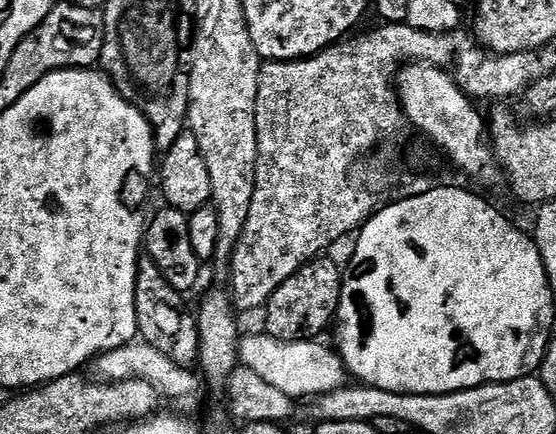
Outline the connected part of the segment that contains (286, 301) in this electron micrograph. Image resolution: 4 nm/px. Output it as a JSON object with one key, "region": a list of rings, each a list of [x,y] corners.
{"region":[[[330,255],[315,257],[296,275],[284,279],[276,291],[266,300],[264,314],[266,313],[265,332],[269,336],[281,341],[300,341],[318,339],[326,328],[331,328],[332,322],[338,316],[338,304],[342,294],[343,266],[338,266]]]}

